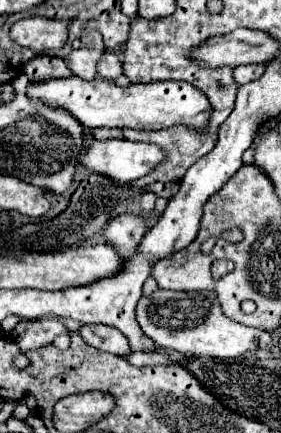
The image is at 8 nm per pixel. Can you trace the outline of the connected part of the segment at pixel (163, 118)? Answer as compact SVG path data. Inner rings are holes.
M80 77L68 79L52 79L44 83L30 83L28 95L32 99L40 99L52 107L62 107L70 111L86 129L96 127L118 127L118 129L168 129L172 125L186 125L190 129L202 131L208 129L208 115L212 115L212 105L206 95L200 93L190 83L184 81L154 81L144 85L118 87L114 81L106 81L96 77L92 81L84 81Z

